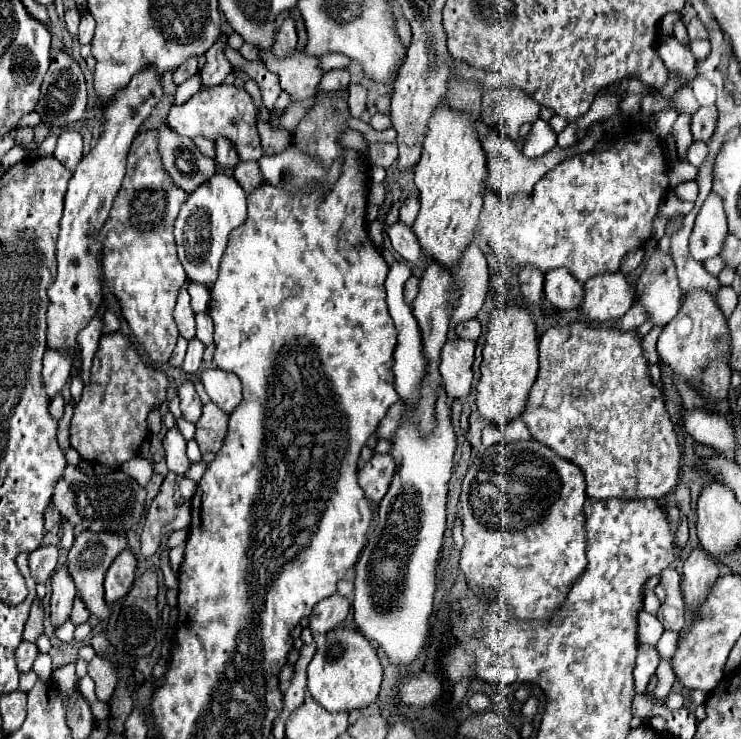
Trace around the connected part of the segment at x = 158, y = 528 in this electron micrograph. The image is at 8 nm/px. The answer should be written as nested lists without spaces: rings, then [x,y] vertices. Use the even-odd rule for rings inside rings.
[[[167,474],[157,498],[151,502],[147,510],[147,520],[143,526],[141,534],[141,554],[143,556],[153,556],[159,550],[161,540],[175,532],[175,530],[185,530],[189,524],[189,518],[181,514],[181,510],[175,506],[173,494],[175,494],[175,474]]]

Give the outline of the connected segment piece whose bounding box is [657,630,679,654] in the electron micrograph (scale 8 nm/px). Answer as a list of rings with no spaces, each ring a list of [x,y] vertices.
[[[665,630],[657,646],[659,646],[659,650],[661,650],[663,654],[667,654],[665,650],[673,650],[673,646],[677,644],[677,640],[679,640],[679,636],[677,636],[675,632],[671,632],[671,630]]]

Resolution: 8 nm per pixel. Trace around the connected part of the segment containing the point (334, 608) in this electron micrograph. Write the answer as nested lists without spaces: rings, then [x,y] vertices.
[[[333,594],[331,598],[325,598],[313,608],[309,616],[309,628],[317,634],[327,634],[335,630],[335,626],[341,626],[345,622],[349,608],[351,608],[349,598],[341,594]]]

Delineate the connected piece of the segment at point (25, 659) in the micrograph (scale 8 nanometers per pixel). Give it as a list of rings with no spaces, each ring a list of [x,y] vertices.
[[[23,640],[23,642],[19,644],[15,656],[17,656],[17,670],[19,670],[19,672],[29,672],[29,670],[33,668],[33,662],[35,662],[35,658],[39,656],[39,652],[37,652],[37,646],[35,646],[35,644]]]

